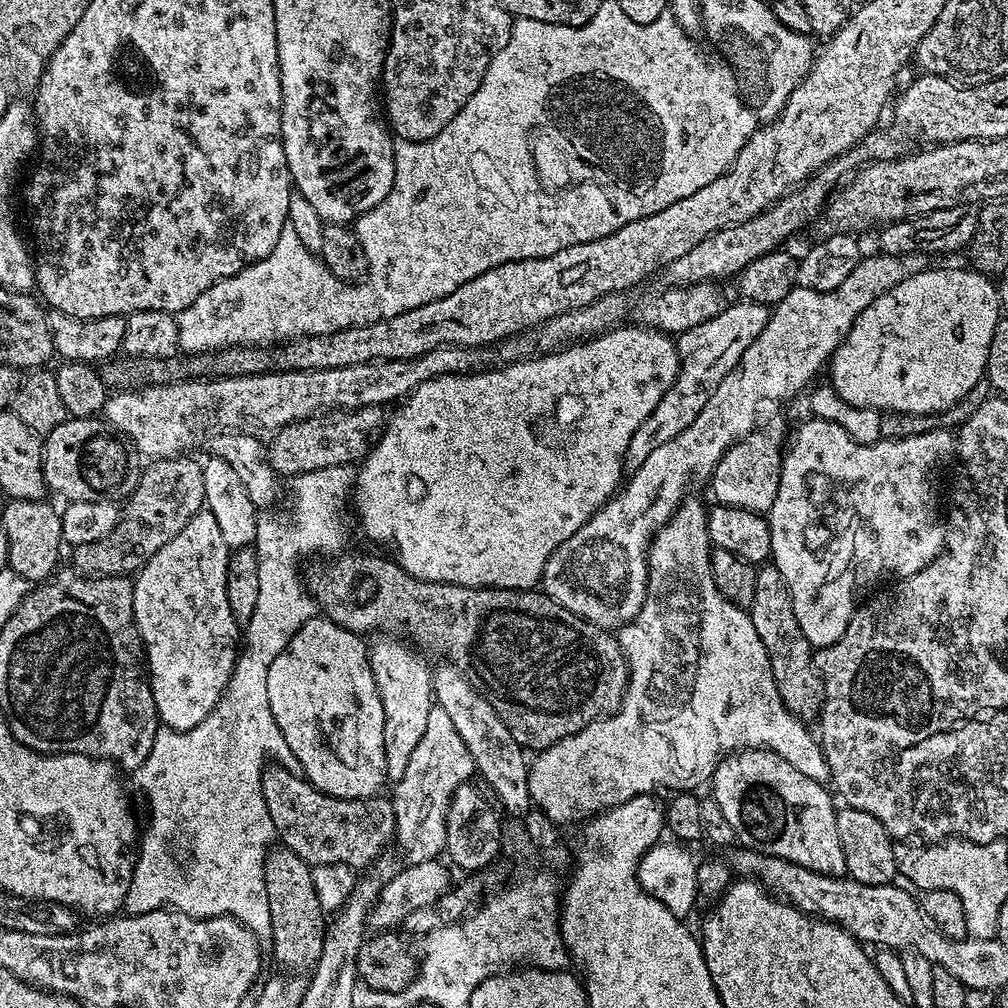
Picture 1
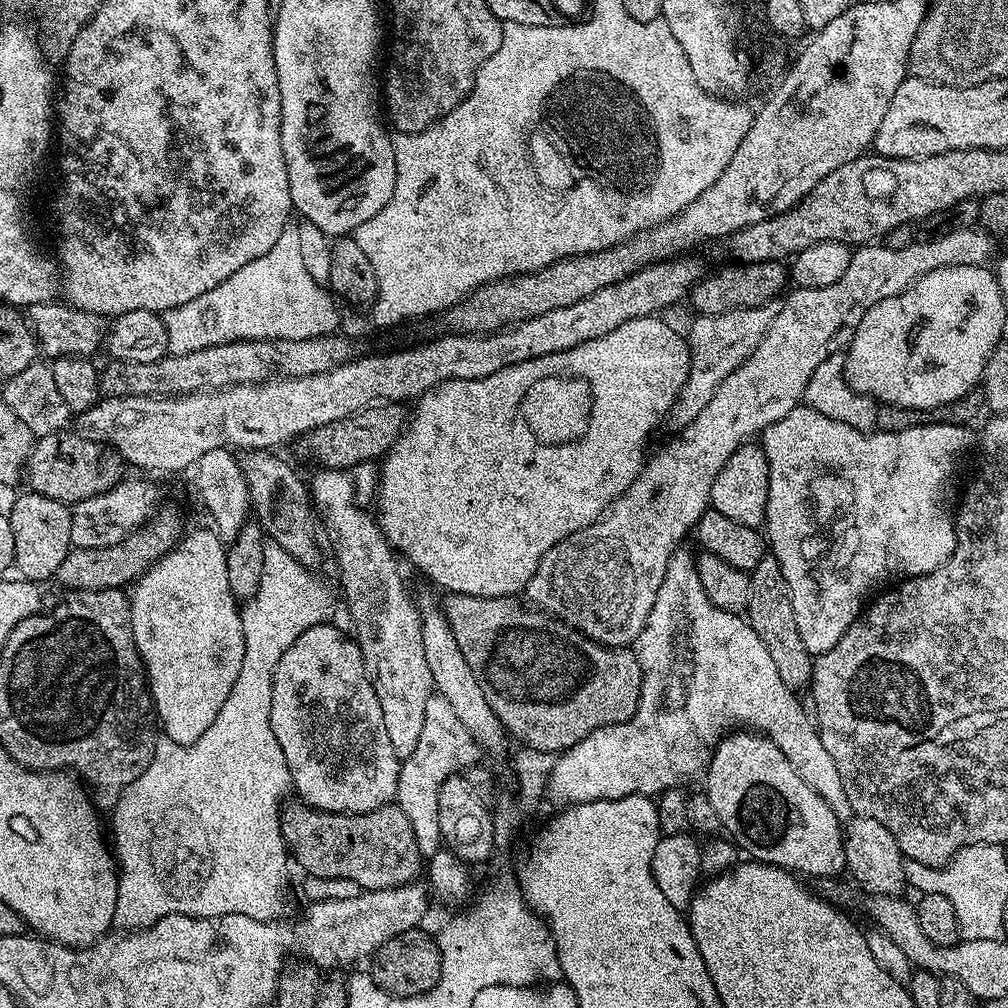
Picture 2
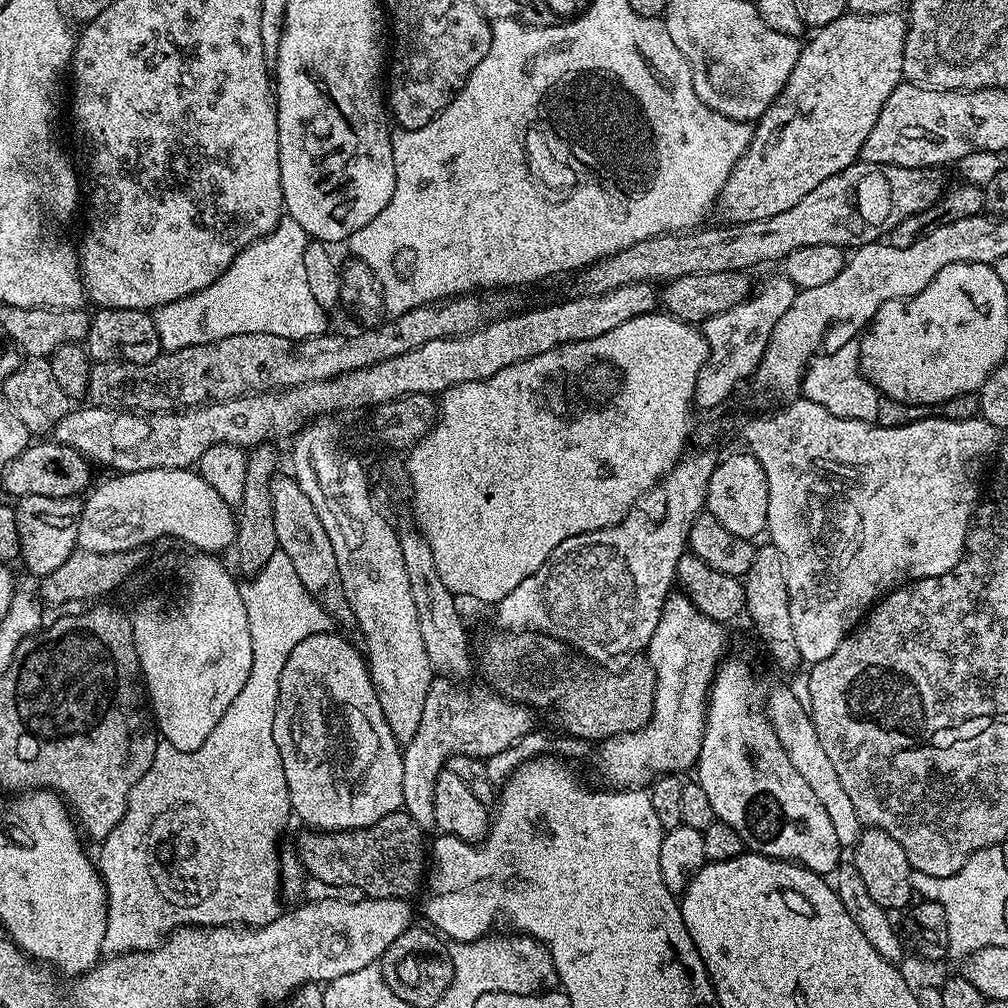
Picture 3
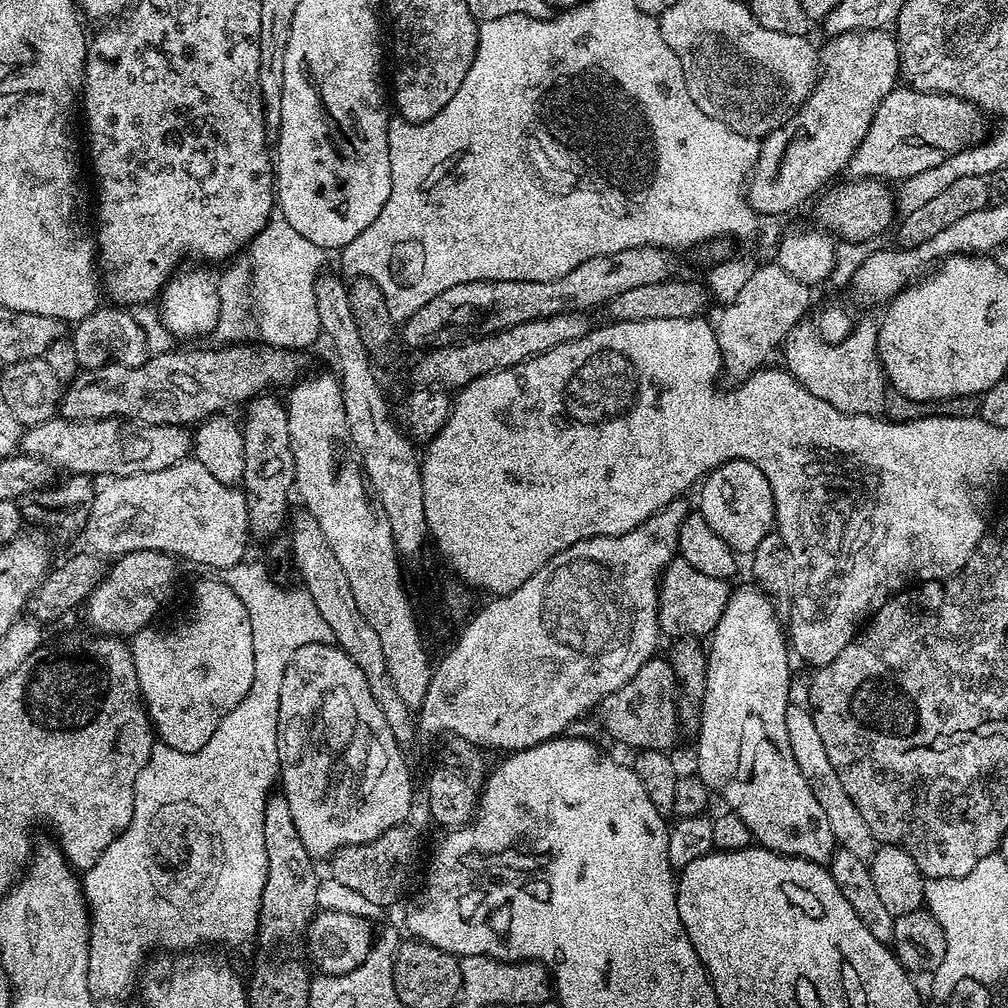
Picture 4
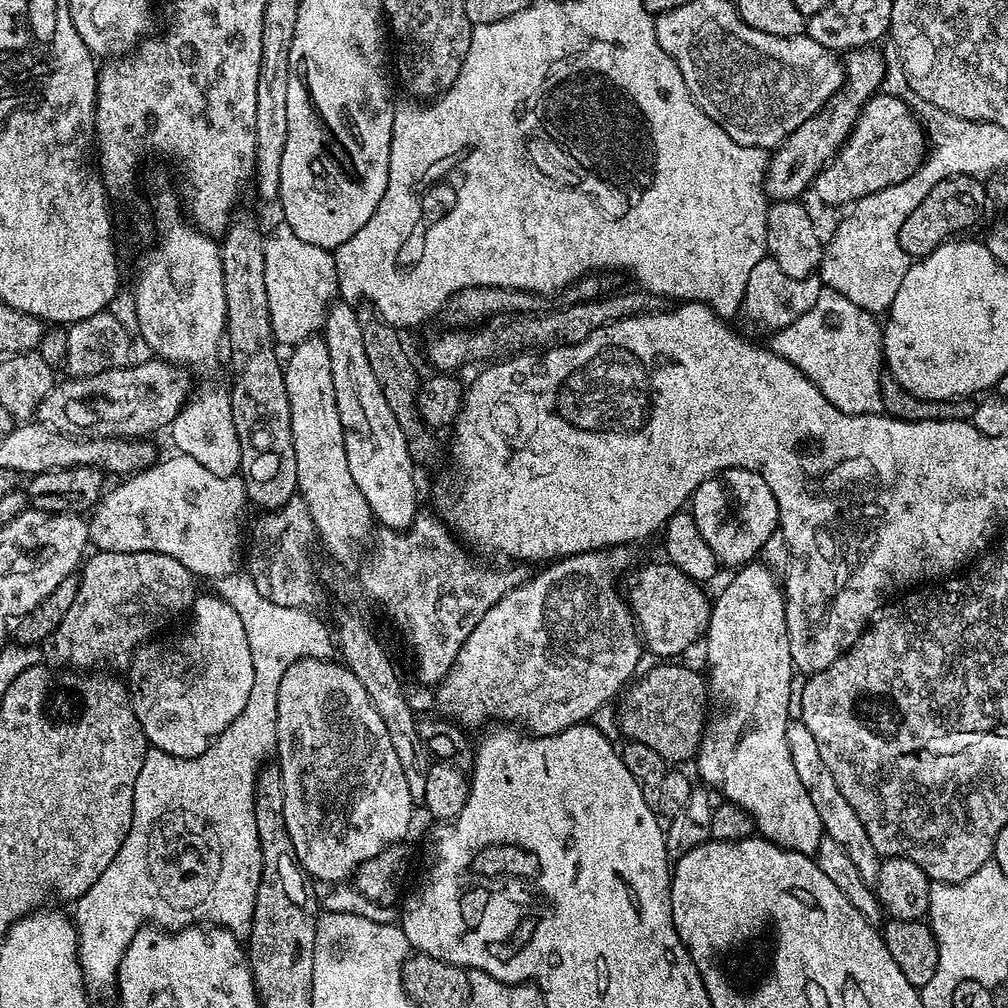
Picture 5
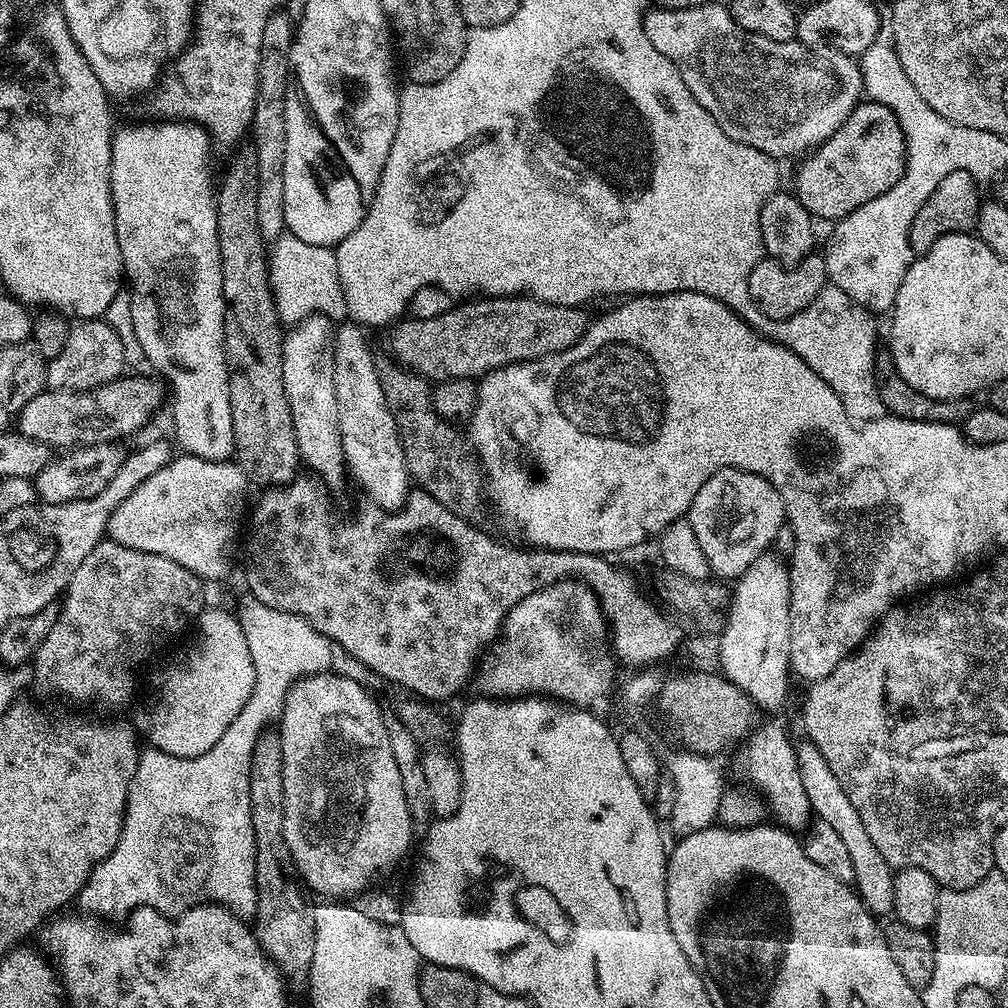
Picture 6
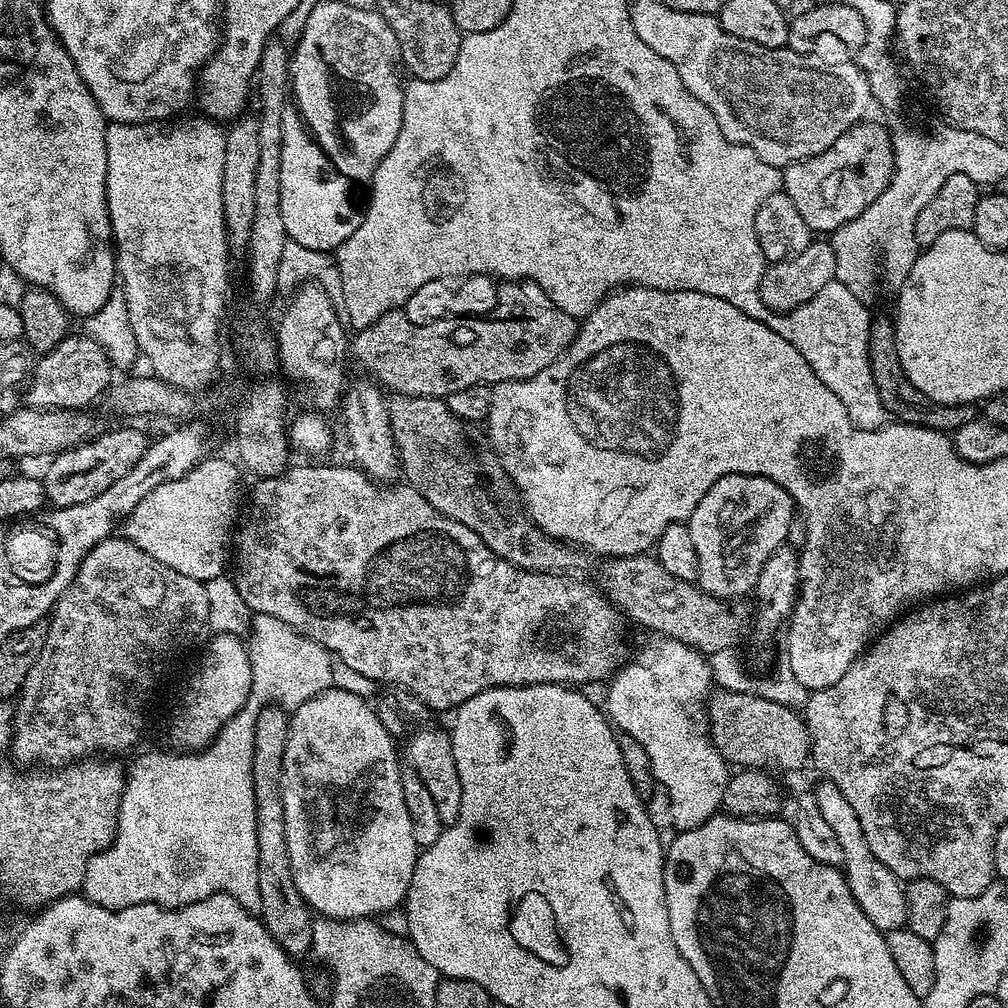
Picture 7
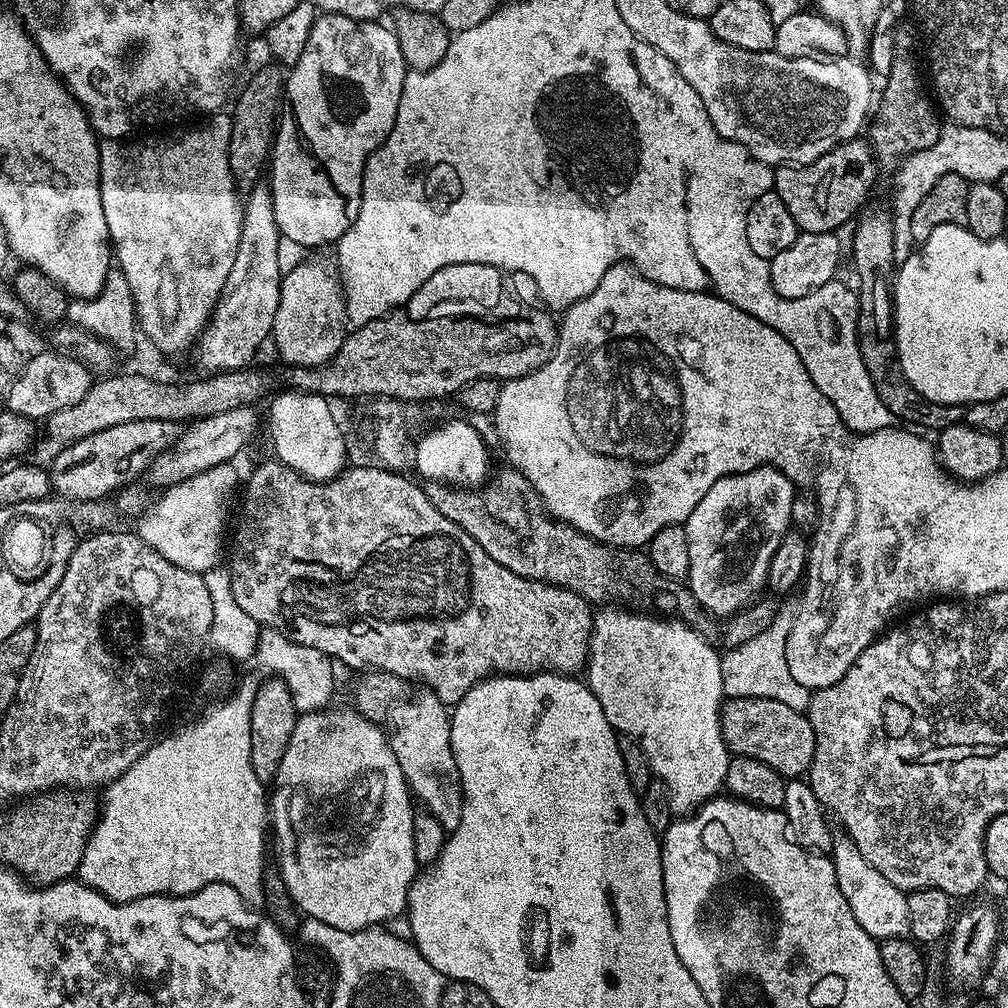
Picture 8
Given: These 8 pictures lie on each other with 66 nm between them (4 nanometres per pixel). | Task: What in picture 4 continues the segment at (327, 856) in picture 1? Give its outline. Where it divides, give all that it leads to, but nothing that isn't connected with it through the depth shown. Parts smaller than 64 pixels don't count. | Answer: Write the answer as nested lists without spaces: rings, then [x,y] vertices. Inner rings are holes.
[[[406,824],[392,827],[369,843],[340,848],[328,862],[331,879],[347,886],[350,890],[359,892],[364,899],[383,910],[398,903],[416,878],[419,879],[424,862],[422,842],[417,832],[408,827],[409,825]]]

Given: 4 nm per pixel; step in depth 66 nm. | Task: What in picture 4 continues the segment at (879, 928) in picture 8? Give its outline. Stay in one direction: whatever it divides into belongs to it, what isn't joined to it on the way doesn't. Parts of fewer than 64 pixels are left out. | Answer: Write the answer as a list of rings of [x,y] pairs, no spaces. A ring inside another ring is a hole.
[[[796,702],[789,703],[786,710],[786,734],[790,738],[790,750],[794,750],[794,762],[798,762],[802,778],[806,778],[810,790],[814,790],[814,798],[818,798],[818,806],[822,806],[822,811],[830,822],[830,830],[834,830],[837,845],[850,850],[850,854],[855,854],[858,858],[871,861],[878,847],[878,841],[873,836],[870,826],[866,826],[862,814],[858,814],[858,806],[850,802],[850,794],[846,794],[838,774],[834,774],[834,766],[830,766],[826,746],[818,735],[818,726],[814,726],[814,718],[807,707],[799,708]]]

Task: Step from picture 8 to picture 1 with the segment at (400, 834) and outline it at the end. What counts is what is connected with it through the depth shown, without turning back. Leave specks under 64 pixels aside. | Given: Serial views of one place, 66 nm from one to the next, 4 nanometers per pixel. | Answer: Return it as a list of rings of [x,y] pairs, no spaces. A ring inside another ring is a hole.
[[[327,618],[307,620],[298,630],[298,634],[294,634],[290,638],[290,642],[284,647],[282,654],[278,654],[278,658],[274,658],[274,662],[270,662],[270,670],[266,674],[266,694],[270,697],[270,714],[274,714],[274,722],[282,734],[285,749],[290,753],[290,756],[292,752],[293,758],[300,763],[301,769],[299,768],[299,771],[305,780],[308,780],[319,791],[337,796],[340,799],[365,800],[377,795],[382,789],[380,787],[386,784],[388,774],[386,770],[386,750],[382,742],[382,730],[384,729],[382,698],[378,686],[374,682],[374,674],[368,661],[369,645],[367,643],[363,644],[360,640],[363,639],[357,633],[346,630]]]

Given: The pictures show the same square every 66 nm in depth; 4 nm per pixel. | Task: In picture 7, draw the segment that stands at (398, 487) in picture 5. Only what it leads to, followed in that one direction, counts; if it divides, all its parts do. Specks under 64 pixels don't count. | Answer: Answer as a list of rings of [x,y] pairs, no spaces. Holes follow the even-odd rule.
[[[359,378],[347,385],[342,392],[344,432],[352,447],[352,456],[359,468],[377,482],[392,482],[401,475],[400,456],[390,430],[388,402],[381,385],[368,378]]]

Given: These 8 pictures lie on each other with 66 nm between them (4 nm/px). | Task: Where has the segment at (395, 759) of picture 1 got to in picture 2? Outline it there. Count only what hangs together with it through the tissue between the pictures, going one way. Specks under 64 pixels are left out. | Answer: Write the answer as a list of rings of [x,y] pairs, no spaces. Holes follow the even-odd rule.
[[[320,470],[320,473],[310,480],[310,496],[319,519],[320,516],[324,519],[324,528],[328,531],[328,540],[332,543],[336,564],[340,567],[340,584],[344,587],[348,612],[352,615],[353,626],[356,627],[354,639],[364,659],[366,674],[372,679],[378,706],[382,706],[382,722],[386,726],[386,735],[390,737],[390,746],[394,746],[394,754],[403,761],[410,754],[414,754],[414,746],[418,746],[422,721],[426,718],[426,702],[434,695],[430,665],[426,662],[426,650],[422,646],[420,609],[413,593],[408,593],[408,588],[400,577],[400,568],[396,565],[397,553],[385,538],[384,531],[373,517],[371,520],[356,505],[356,488],[348,476],[351,475],[344,470]]]

